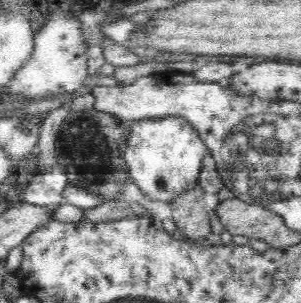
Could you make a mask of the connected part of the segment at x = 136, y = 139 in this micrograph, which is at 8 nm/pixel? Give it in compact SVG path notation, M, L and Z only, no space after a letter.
M183 117L145 119L139 125L129 122L128 141L123 152L126 174L137 184L141 194L155 202L171 204L177 197L199 186L203 159L209 153L204 139Z

